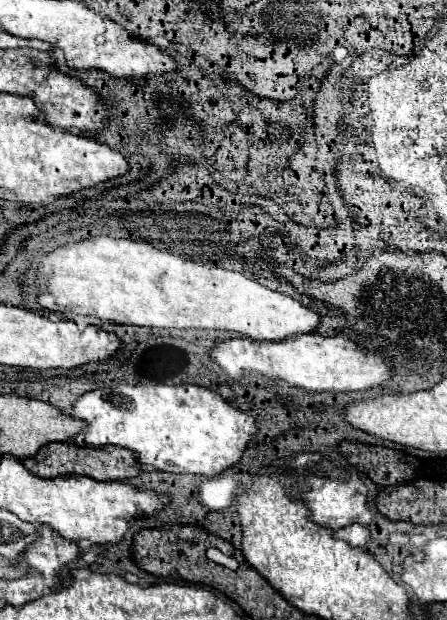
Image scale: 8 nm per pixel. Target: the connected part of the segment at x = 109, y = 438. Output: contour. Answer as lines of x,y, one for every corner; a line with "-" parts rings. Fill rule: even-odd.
180,384
180,386
106,386
84,394
74,406
72,416
88,422
88,430
78,434
74,442
78,446
92,446
104,448
106,444
122,446
132,452
138,452
140,462
154,466
158,470
172,468
172,474
202,474
214,478
222,474
226,468
234,466
252,438
256,436
258,428
252,416
228,404
216,390
208,390
194,384

